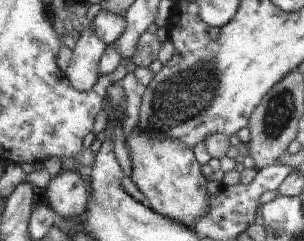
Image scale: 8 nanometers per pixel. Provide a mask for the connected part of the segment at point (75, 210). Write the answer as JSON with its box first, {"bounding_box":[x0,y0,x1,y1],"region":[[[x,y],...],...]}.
{"bounding_box":[45,168,89,221],"region":[[[62,168],[61,174],[52,178],[46,192],[45,202],[59,218],[74,221],[87,212],[89,188],[76,172]]]}

